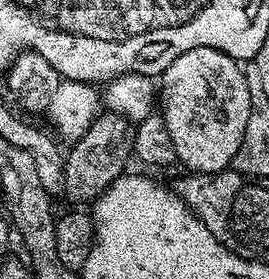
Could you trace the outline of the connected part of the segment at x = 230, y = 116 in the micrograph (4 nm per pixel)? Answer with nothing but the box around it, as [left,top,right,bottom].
[161,47,251,177]

